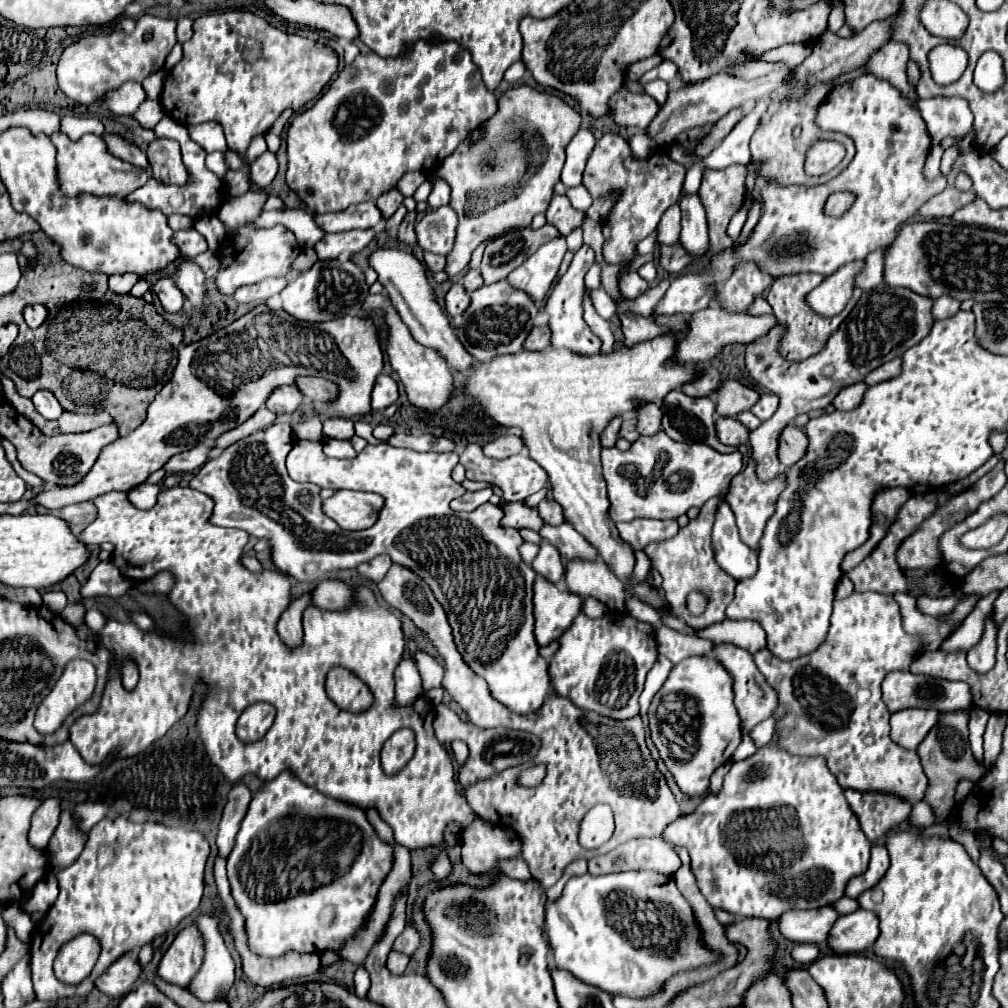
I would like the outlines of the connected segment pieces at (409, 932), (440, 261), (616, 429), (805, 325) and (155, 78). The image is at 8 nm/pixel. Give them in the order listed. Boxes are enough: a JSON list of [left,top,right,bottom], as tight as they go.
[[394,926,420,956],[424,253,446,273],[600,417,622,447],[768,273,860,361],[141,69,164,100]]

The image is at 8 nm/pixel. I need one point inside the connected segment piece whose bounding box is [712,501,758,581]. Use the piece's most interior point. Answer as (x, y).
(732, 555)

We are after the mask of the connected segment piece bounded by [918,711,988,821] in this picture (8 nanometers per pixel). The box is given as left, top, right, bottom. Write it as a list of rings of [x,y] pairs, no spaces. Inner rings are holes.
[[[952,711],[942,713],[938,719],[938,725],[932,727],[932,731],[924,737],[924,741],[918,745],[918,755],[924,767],[924,773],[928,777],[928,791],[926,801],[932,807],[938,821],[946,821],[954,807],[954,793],[962,779],[968,779],[972,783],[978,783],[982,775],[988,771],[984,765],[980,765],[968,745],[968,711]]]

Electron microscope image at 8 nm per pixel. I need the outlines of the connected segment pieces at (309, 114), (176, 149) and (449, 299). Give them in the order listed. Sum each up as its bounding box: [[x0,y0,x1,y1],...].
[[286,41,498,213],[146,139,190,185],[446,283,470,317]]

